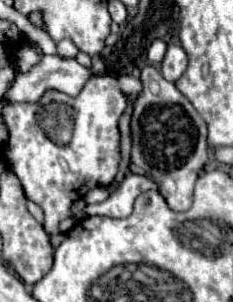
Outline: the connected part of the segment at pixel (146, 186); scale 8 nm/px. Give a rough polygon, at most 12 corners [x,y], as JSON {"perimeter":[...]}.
{"perimeter":[[126,175],[88,215],[128,217],[136,197],[156,189],[144,175]]}

